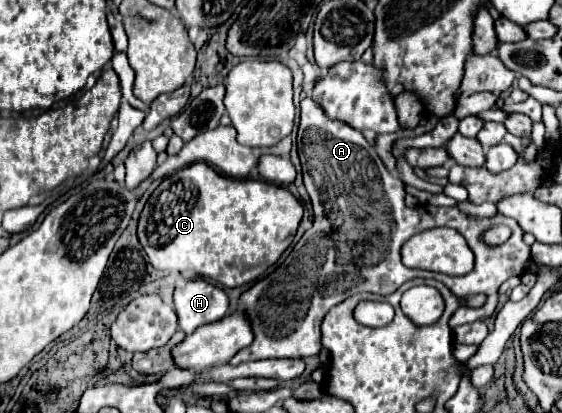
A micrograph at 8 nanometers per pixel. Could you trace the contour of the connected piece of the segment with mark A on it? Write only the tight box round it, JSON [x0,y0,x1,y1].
[229,98,529,366]

